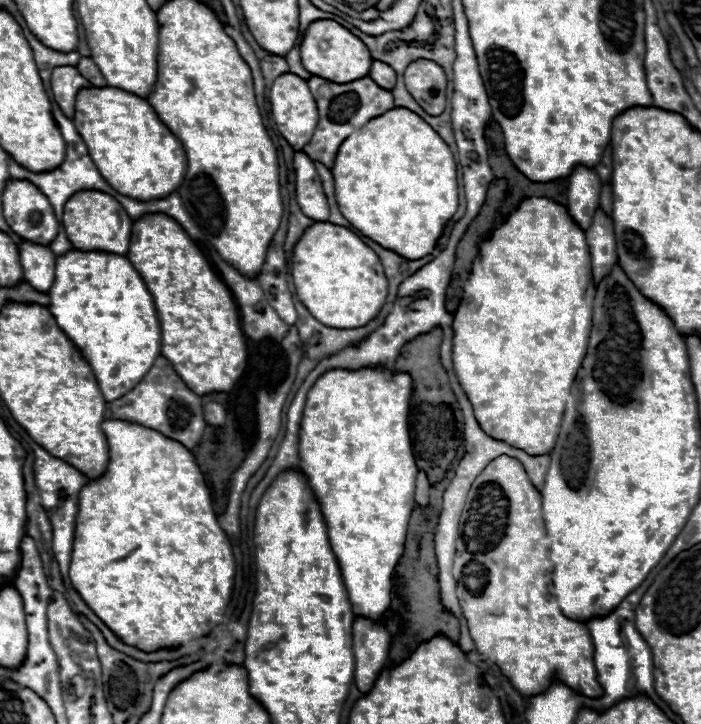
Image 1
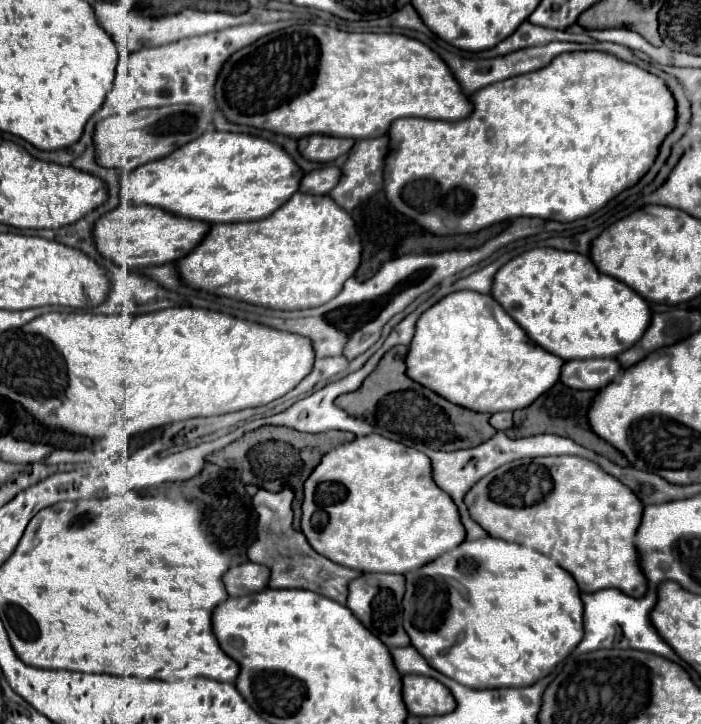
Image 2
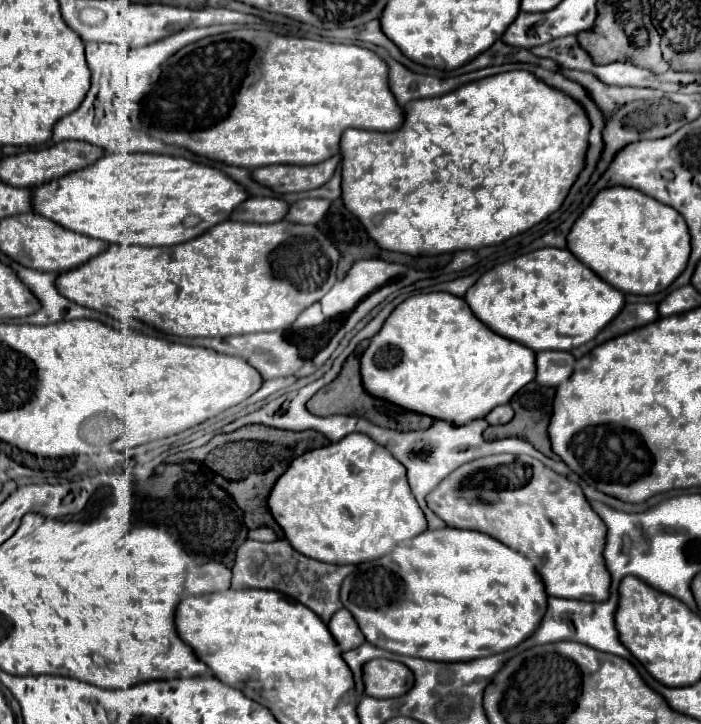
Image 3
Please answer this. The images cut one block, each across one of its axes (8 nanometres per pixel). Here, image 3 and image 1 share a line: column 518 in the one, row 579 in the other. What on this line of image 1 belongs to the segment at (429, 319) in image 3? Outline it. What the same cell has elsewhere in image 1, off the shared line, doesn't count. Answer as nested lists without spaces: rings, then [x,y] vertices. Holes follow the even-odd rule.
[[[334,368],[324,372],[316,384],[310,388],[308,398],[306,398],[306,408],[304,408],[304,418],[302,418],[302,426],[300,426],[300,470],[304,474],[308,474],[308,480],[312,484],[312,490],[316,492],[316,498],[320,500],[322,512],[324,512],[324,520],[328,524],[328,536],[330,536],[330,544],[332,550],[336,552],[342,576],[344,576],[344,584],[348,588],[348,596],[352,600],[352,608],[354,614],[360,616],[382,616],[382,612],[390,606],[390,576],[396,568],[398,558],[404,552],[404,540],[406,540],[406,530],[408,530],[408,522],[414,510],[414,490],[416,490],[416,474],[418,474],[418,466],[414,460],[414,452],[412,452],[412,440],[410,440],[410,430],[408,430],[408,410],[410,410],[410,398],[412,398],[412,378],[410,374],[404,372],[390,372],[388,368],[358,368],[358,370],[344,370],[344,368]]]

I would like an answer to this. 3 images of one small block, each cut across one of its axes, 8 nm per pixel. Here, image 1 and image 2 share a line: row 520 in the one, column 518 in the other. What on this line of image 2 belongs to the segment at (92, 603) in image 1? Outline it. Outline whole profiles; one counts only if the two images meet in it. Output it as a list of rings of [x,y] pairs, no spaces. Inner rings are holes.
[[[570,52],[556,56],[548,66],[520,74],[496,84],[490,84],[470,96],[470,102],[474,106],[472,114],[458,122],[442,122],[442,120],[426,120],[426,118],[400,118],[394,120],[388,136],[388,156],[384,164],[384,194],[386,200],[406,218],[416,222],[424,232],[430,232],[434,236],[448,236],[448,234],[472,234],[482,228],[488,228],[492,224],[512,220],[512,218],[544,218],[544,220],[556,220],[556,222],[572,222],[578,218],[586,218],[594,214],[598,208],[602,208],[608,200],[618,196],[622,190],[634,186],[646,172],[648,166],[654,162],[654,148],[658,148],[658,140],[666,136],[674,128],[674,98],[664,86],[664,82],[634,66],[618,60],[616,56],[610,56],[606,52]]]

